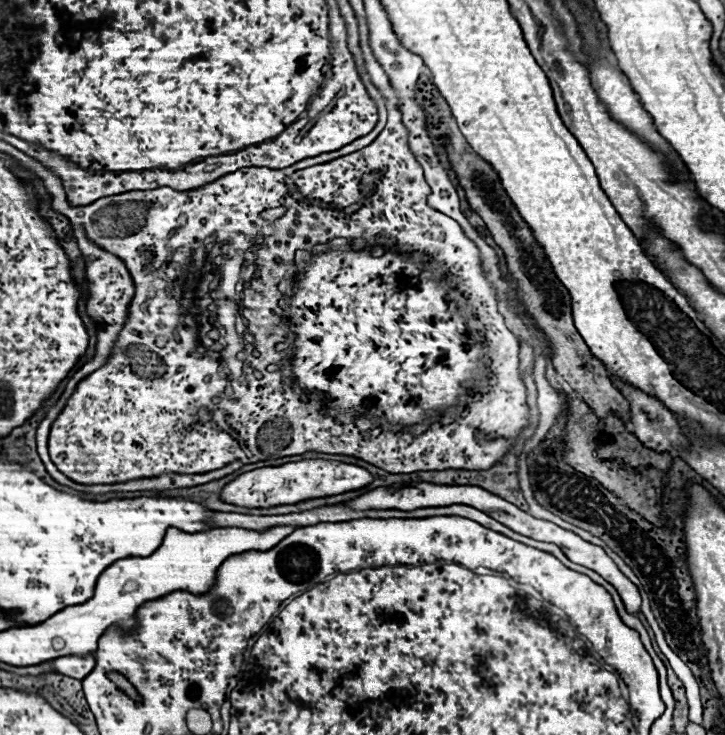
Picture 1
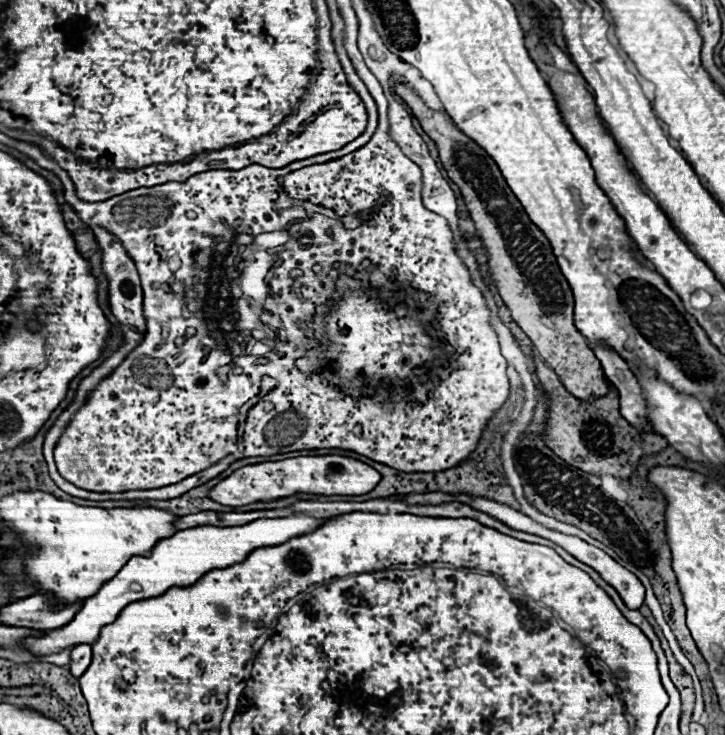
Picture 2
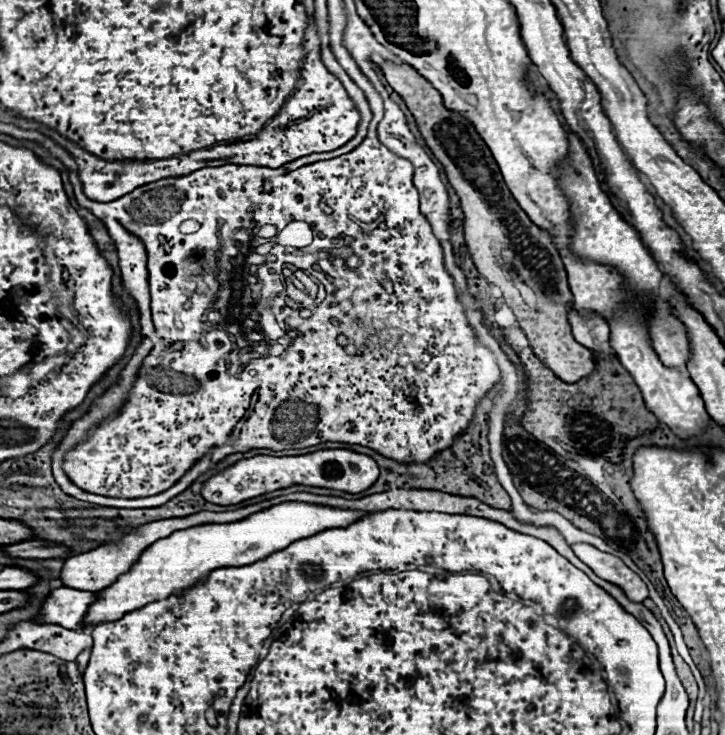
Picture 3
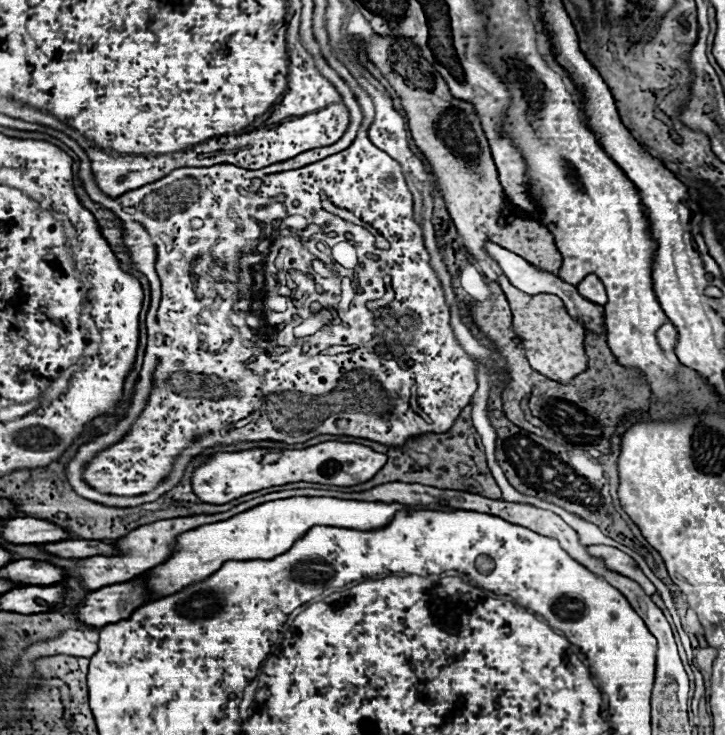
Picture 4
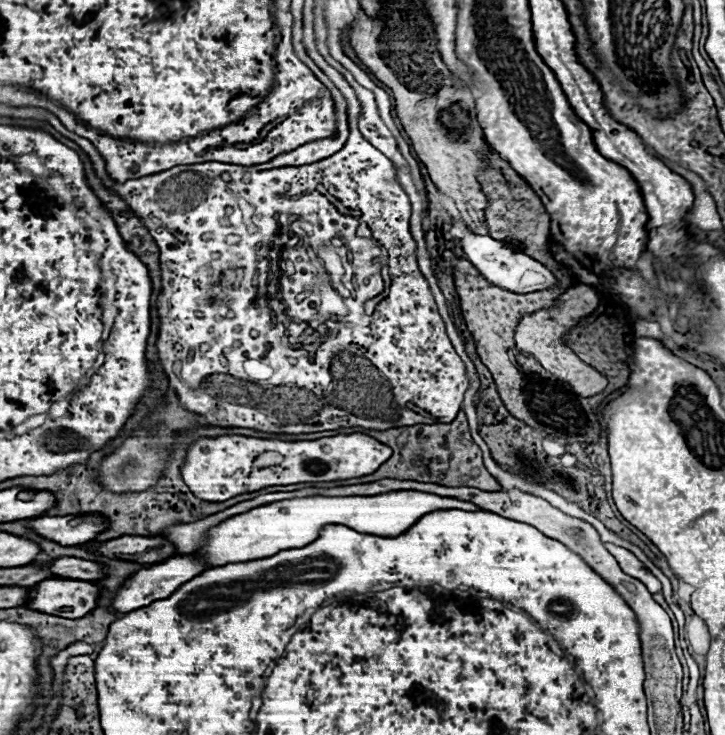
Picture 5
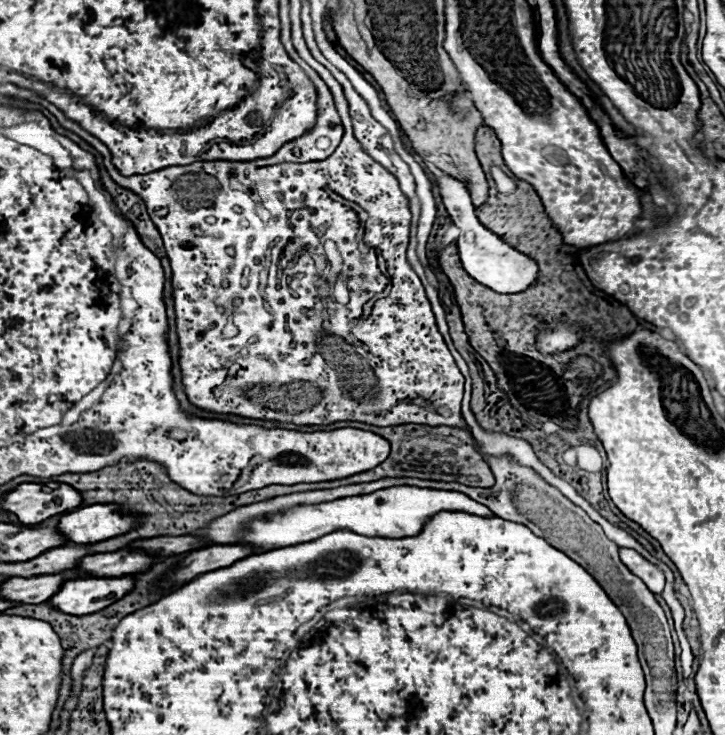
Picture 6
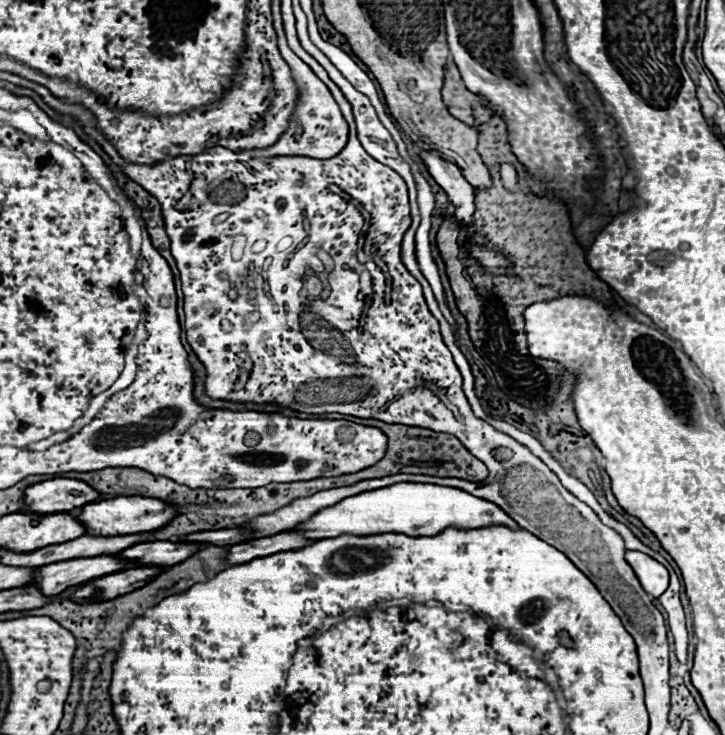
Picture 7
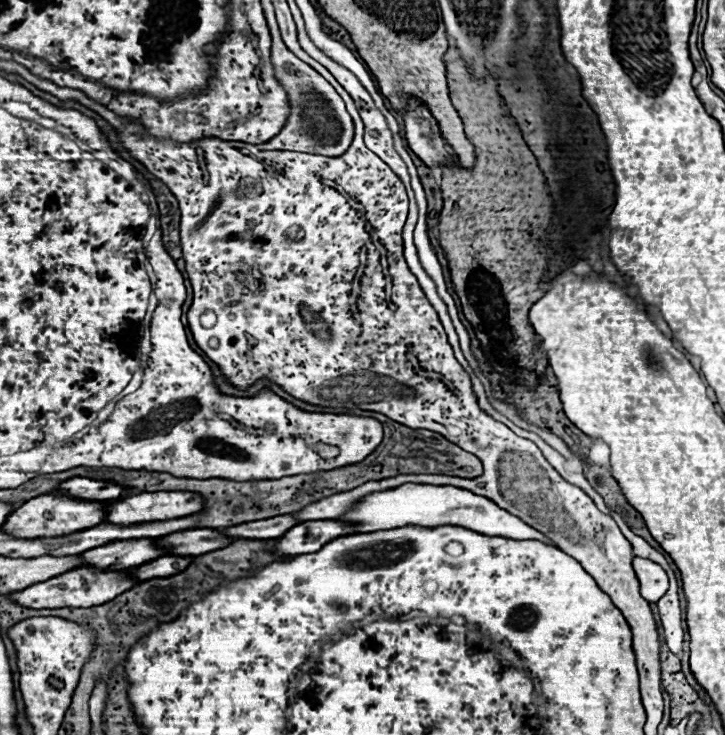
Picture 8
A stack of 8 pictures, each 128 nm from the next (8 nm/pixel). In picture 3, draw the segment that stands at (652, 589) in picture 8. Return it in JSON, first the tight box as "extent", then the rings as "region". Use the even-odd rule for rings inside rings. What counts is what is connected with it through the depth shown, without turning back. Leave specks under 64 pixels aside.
{"extent":[572,544,648,602],"region":[[[572,544],[574,554],[588,564],[600,578],[620,586],[624,590],[624,594],[634,600],[634,602],[644,602],[648,598],[648,588],[646,584],[616,556],[600,552],[598,548],[590,546],[590,544]]]}

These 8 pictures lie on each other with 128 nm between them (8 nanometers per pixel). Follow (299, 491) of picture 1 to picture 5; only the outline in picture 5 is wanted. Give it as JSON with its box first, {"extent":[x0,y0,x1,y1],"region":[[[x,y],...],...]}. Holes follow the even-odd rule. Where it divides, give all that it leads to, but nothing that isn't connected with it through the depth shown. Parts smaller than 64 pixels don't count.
{"extent":[182,434,392,502],"region":[[[338,434],[332,438],[304,440],[304,442],[282,442],[282,440],[262,440],[246,436],[218,436],[200,438],[186,452],[186,462],[182,466],[182,478],[194,496],[206,502],[224,502],[238,494],[256,492],[268,486],[288,486],[302,482],[336,482],[362,478],[376,472],[388,458],[392,450],[366,434]],[[268,450],[282,454],[282,462],[268,468],[254,468],[254,460]]]}

